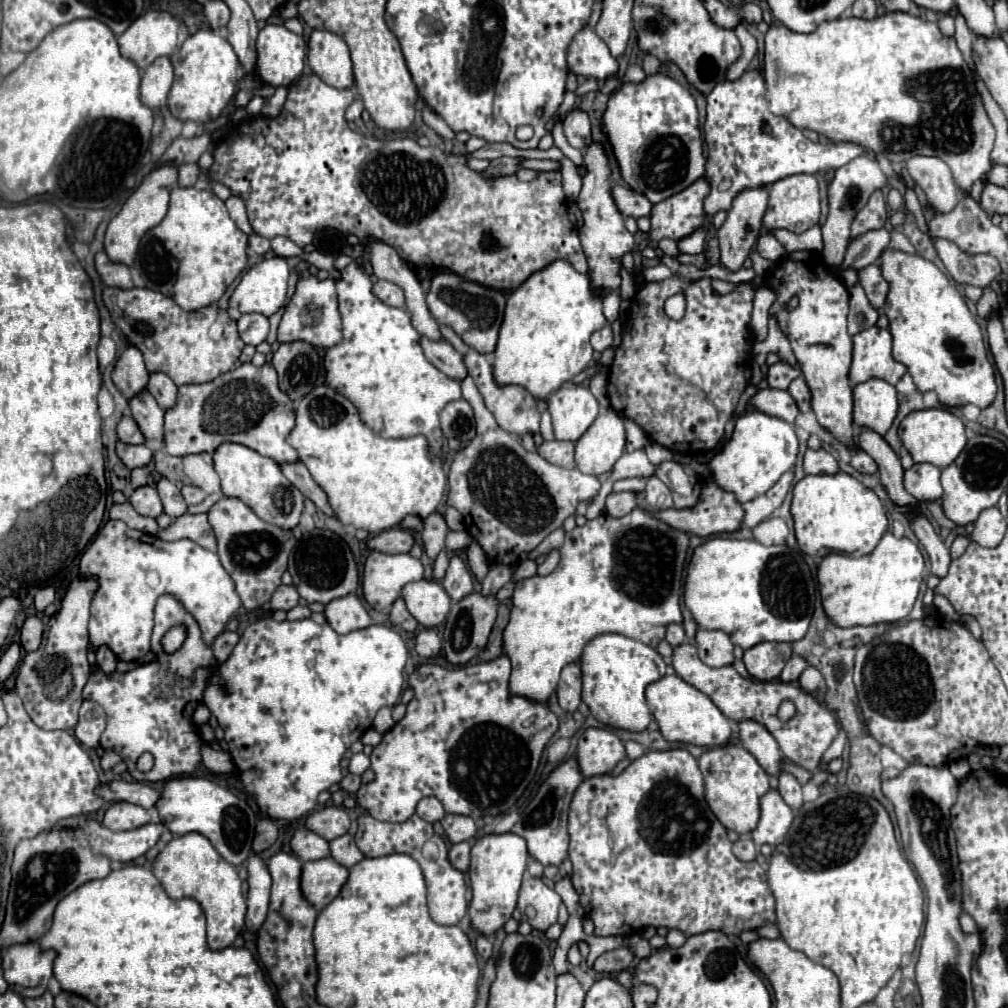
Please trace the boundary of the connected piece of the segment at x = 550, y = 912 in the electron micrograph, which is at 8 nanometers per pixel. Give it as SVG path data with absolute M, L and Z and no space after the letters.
M525 878L523 886L521 886L521 894L519 894L519 910L521 914L525 914L525 908L533 906L535 908L535 918L527 918L523 916L523 920L527 920L535 930L545 932L549 926L553 926L557 922L557 912L561 906L561 896L543 884L541 878Z

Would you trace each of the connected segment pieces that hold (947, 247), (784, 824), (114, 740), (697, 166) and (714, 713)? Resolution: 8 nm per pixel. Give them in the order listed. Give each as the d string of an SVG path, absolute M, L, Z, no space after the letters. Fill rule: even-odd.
M933 240L939 258L943 260L947 272L953 276L959 284L973 284L987 288L993 278L1001 274L999 262L995 256L989 254L965 254L949 240Z
M769 790L761 798L761 818L757 828L751 832L753 842L757 846L769 844L775 848L785 842L791 824L793 824L793 810L781 800L779 792Z
M165 594L155 602L151 652L155 654L155 660L129 672L105 674L99 664L95 664L95 670L83 688L83 698L97 702L107 714L107 728L101 736L101 748L117 752L125 760L127 770L135 780L167 782L171 778L195 772L195 768L201 764L203 742L193 722L193 712L199 704L203 704L203 692L217 674L219 662L215 660L211 646L203 640L197 620L171 594ZM175 624L187 626L187 640L175 654L165 654L161 648L161 638ZM143 752L151 752L155 758L155 766L147 774L141 774L135 768L135 762Z
M653 74L645 82L625 82L607 104L603 130L609 136L623 180L653 204L685 190L705 174L703 140L695 98L677 80Z
M675 674L663 676L661 680L649 684L645 690L645 698L659 724L663 738L669 742L713 748L713 746L723 746L731 736L731 722L711 702L711 698Z

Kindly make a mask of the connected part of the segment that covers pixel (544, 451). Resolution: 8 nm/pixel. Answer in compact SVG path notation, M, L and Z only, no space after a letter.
M559 440L543 442L539 448L539 454L555 466L561 466L561 468L575 466L575 444L573 442L559 442Z

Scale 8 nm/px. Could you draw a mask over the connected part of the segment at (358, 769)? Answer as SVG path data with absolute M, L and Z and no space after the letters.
M363 752L353 754L353 758L351 758L351 762L349 762L349 772L361 776L367 768L369 768L369 758L367 758Z

